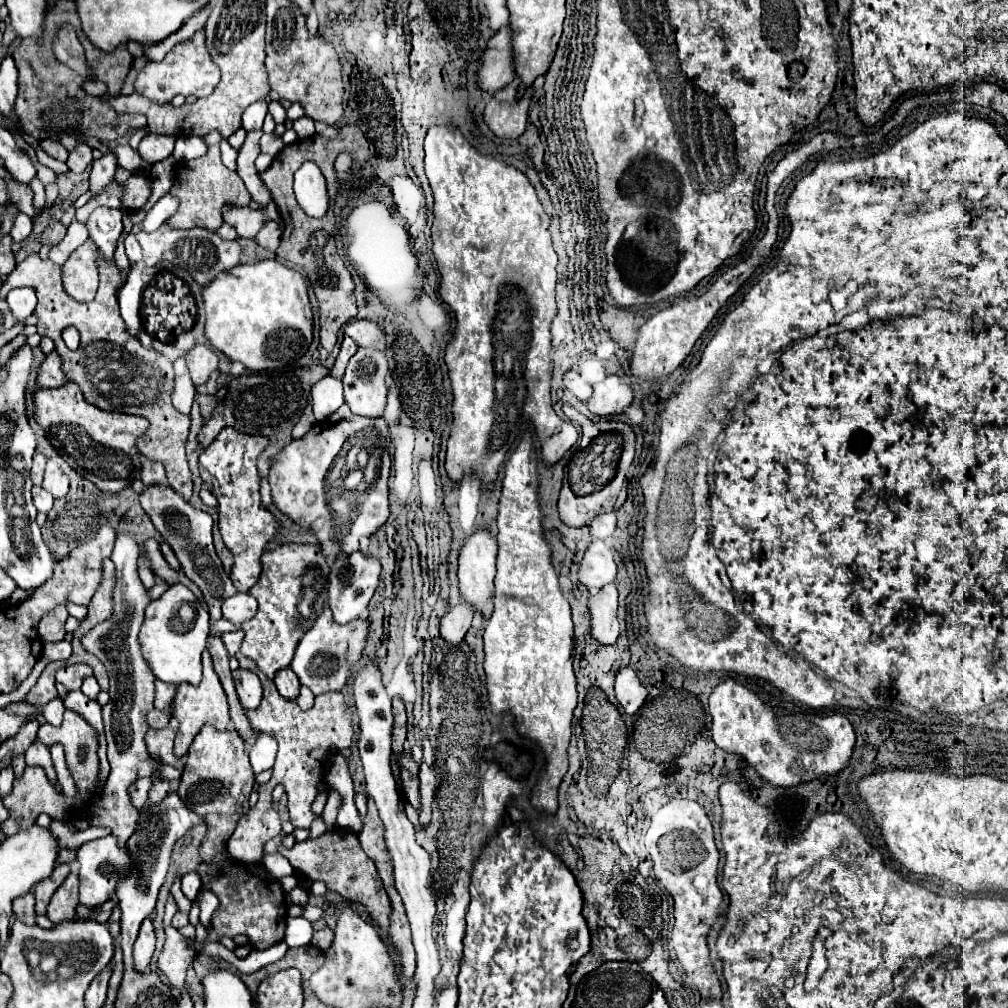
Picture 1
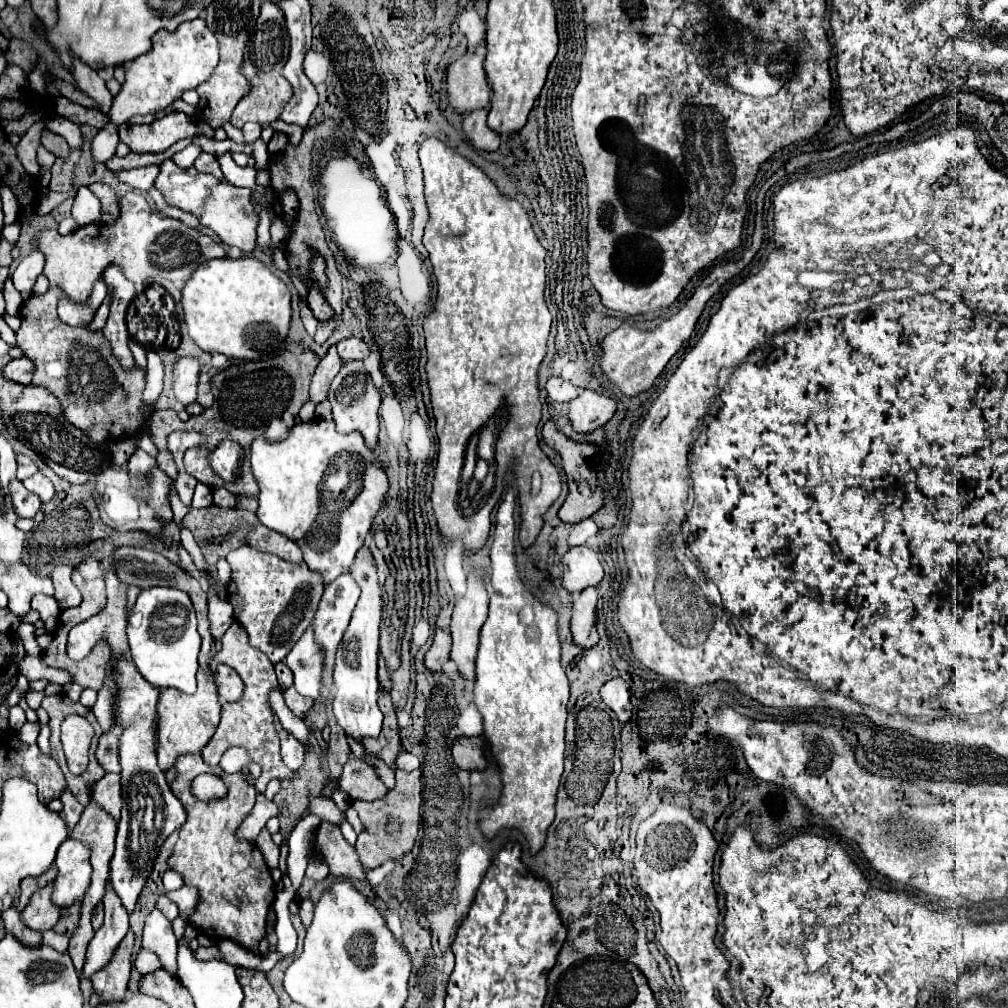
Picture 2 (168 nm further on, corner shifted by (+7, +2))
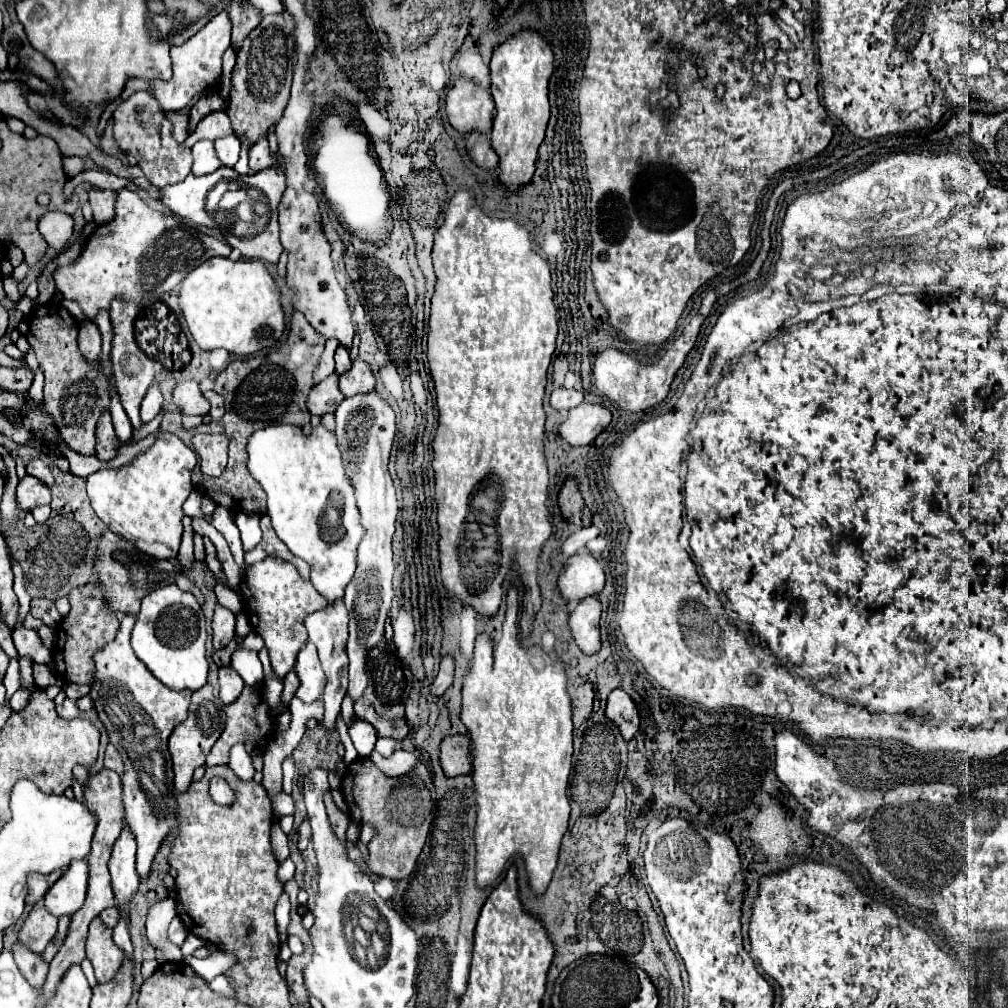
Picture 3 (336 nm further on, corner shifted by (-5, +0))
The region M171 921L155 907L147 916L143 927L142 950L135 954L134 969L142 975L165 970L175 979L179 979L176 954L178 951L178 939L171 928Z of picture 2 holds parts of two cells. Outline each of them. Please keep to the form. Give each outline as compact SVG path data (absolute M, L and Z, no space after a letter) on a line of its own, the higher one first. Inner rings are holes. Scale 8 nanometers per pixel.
M155 907L147 916L143 927L142 947L156 952L164 970L175 979L179 979L176 954L178 939L171 928L171 921Z
M142 947L142 950L135 954L134 969L139 971L140 974L146 975L161 971L164 966L156 952Z

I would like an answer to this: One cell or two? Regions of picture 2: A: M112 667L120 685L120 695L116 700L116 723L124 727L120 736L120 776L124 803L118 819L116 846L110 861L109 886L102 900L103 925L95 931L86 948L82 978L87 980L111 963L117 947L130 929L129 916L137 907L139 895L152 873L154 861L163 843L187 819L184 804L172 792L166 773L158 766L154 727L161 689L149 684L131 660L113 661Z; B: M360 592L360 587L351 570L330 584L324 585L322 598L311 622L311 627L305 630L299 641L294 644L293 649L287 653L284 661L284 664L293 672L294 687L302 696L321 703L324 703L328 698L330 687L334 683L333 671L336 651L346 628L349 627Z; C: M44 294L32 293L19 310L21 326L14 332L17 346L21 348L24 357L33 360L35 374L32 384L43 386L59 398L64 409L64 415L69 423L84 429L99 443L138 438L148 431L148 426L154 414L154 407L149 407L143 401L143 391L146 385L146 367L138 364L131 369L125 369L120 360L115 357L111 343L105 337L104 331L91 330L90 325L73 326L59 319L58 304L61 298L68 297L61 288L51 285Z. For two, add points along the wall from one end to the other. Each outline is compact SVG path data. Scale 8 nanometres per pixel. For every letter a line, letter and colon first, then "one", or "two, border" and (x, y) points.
A: two, border (109, 885), (120, 900), (129, 915)
B: two, border (311, 626), (313, 636), (323, 649), (324, 654), (320, 701)
C: one

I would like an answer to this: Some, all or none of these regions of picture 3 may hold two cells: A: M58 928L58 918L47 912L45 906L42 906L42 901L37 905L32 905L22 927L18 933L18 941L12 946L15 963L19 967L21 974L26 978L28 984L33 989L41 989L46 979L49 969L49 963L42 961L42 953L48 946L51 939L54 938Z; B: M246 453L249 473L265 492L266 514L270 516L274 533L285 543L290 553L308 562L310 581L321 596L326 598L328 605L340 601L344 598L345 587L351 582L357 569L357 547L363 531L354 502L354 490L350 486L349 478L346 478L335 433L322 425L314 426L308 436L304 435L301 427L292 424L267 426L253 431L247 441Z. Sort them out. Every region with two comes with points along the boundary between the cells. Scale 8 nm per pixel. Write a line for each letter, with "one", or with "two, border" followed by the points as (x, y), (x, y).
A: two, border (17, 941), (35, 953), (41, 954)
B: one

